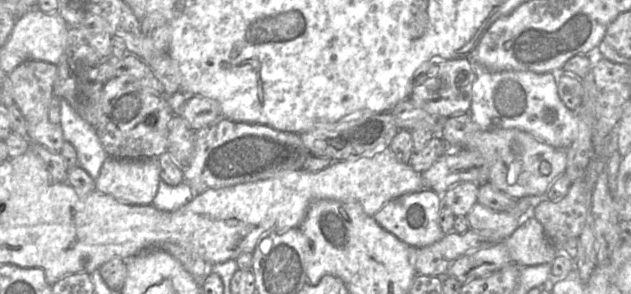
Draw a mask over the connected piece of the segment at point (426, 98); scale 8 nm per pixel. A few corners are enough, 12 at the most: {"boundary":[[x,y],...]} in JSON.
{"boundary":[[471,56],[436,60],[414,78],[408,98],[436,116],[466,113]]}

